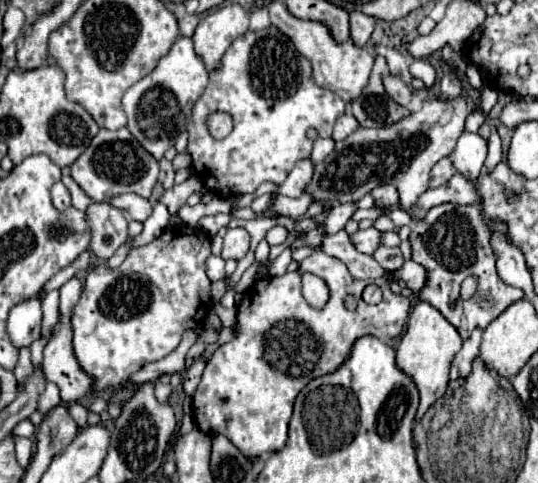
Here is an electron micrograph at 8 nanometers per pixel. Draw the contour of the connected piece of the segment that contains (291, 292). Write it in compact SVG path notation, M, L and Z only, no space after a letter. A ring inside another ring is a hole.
M313 251L307 259L301 261L299 269L293 273L285 273L283 277L267 277L255 281L249 289L243 291L243 299L237 307L237 333L235 337L221 345L213 357L209 359L203 377L199 381L199 387L193 395L193 415L197 427L207 435L225 435L245 457L261 457L265 453L275 453L283 449L287 441L287 427L293 415L293 401L299 395L299 391L313 381L319 375L333 373L341 361L349 355L349 349L357 337L363 335L375 335L383 341L397 337L407 321L409 315L409 299L403 295L393 295L389 289L389 283L385 277L379 279L355 279L351 277L347 265L323 251ZM305 271L311 271L327 281L331 289L331 301L325 305L325 309L317 311L309 307L299 291L301 275ZM367 285L377 285L383 291L383 301L377 305L367 305L361 297L363 289ZM351 293L357 299L357 309L347 311L343 307L345 295Z

